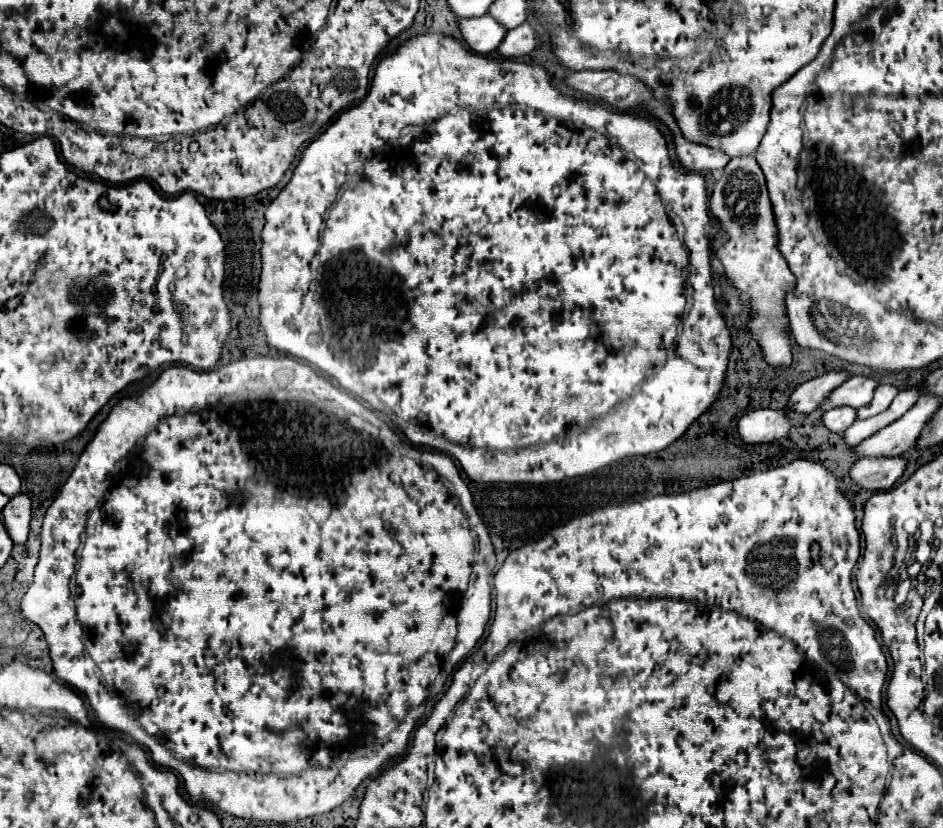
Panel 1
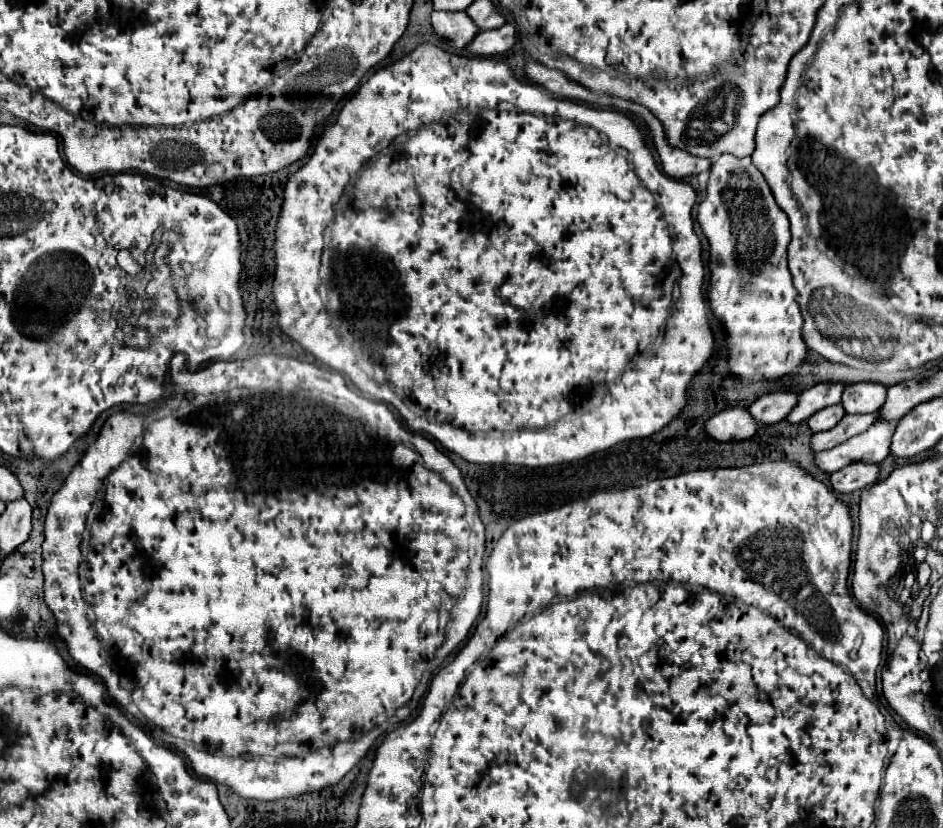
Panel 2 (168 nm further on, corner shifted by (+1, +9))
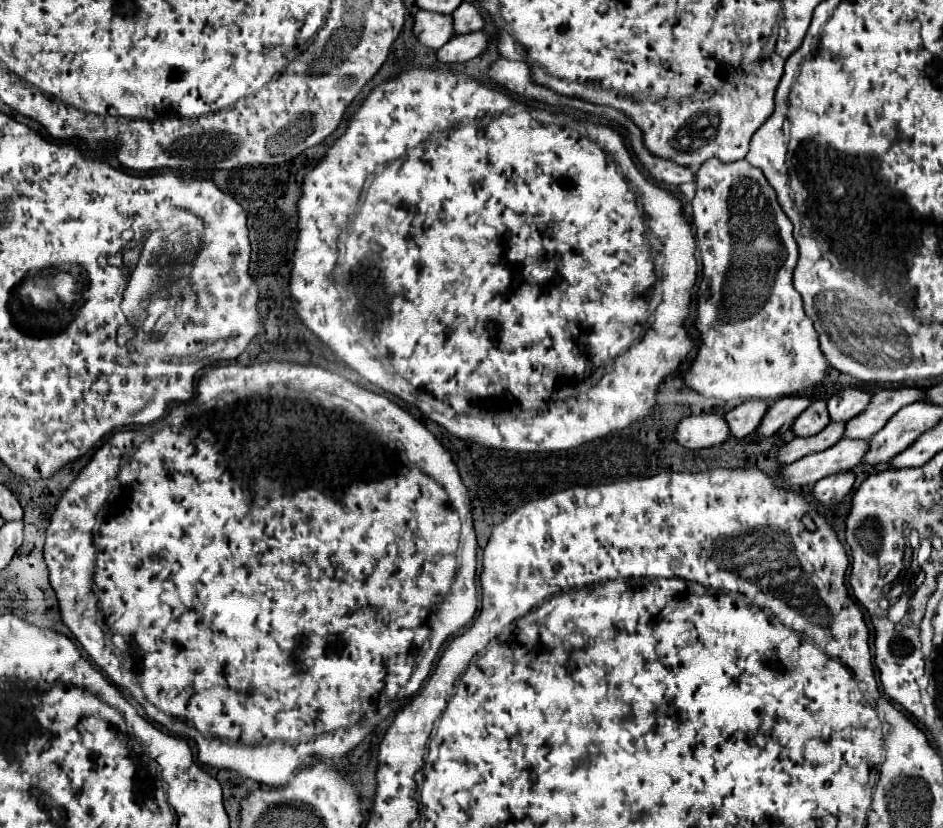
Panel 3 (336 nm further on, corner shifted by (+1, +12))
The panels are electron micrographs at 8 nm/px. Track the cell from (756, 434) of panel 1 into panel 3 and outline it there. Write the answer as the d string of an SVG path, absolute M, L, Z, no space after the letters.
M701 414L683 418L677 426L677 442L685 448L711 448L731 436L729 424L721 414Z

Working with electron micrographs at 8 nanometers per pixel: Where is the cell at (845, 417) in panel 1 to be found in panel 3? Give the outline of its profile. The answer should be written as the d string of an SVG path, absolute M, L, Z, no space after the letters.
M815 400L793 424L793 432L795 436L815 436L817 432L821 432L827 424L831 422L831 418L827 416L827 404L825 400Z

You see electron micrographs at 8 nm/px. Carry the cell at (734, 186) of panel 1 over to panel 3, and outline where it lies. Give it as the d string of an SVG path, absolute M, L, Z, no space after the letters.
M707 160L707 164L703 164L697 170L695 178L697 178L697 194L691 202L691 206L693 206L693 224L697 228L697 246L701 250L701 260L703 260L703 280L697 290L695 326L701 332L701 348L699 348L699 354L697 354L689 374L685 376L685 384L689 388L701 392L703 396L713 396L713 398L729 402L729 400L751 400L751 398L767 400L767 398L775 398L781 394L795 394L795 392L803 392L809 386L821 382L825 378L827 360L819 348L819 340L817 340L813 322L803 312L803 300L791 282L793 268L797 264L797 242L793 238L793 226L791 226L789 218L785 216L785 212L781 210L781 206L775 198L775 190L769 186L763 172L753 168L747 160L737 160L737 162L729 162L729 164L723 164L721 160Z

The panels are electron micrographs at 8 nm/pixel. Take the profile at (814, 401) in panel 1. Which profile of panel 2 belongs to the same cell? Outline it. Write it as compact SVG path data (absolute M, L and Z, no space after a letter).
M791 391L771 393L771 395L759 397L747 411L757 423L771 425L771 423L783 421L785 415L789 415L789 411L795 407L795 403L797 403L797 395Z

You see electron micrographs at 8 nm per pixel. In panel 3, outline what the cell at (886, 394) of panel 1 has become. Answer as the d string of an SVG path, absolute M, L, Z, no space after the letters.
M857 386L843 388L827 400L827 410L829 410L831 420L847 422L847 420L859 416L867 408L869 400L871 400L871 394L867 390L861 390Z

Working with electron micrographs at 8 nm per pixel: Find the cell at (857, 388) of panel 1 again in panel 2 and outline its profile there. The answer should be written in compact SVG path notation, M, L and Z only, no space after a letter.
M817 383L811 389L799 393L797 405L791 409L791 413L787 415L785 421L789 421L789 423L803 423L813 413L817 413L819 409L839 403L843 387L845 387L843 383Z

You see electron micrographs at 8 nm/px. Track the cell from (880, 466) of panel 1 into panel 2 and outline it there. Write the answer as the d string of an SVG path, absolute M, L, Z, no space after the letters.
M851 463L835 473L831 473L831 487L835 493L849 495L853 491L865 489L877 481L879 467L871 463Z

